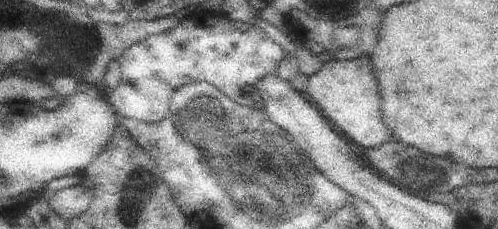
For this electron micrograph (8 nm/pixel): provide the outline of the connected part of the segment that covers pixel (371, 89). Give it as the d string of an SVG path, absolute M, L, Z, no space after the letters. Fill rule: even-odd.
M369 56L349 61L332 59L324 63L322 68L310 77L305 95L316 107L321 107L319 111L324 117L333 120L359 151L379 148L385 145L385 142L391 141L391 130L381 118L381 94L373 76L373 62Z

